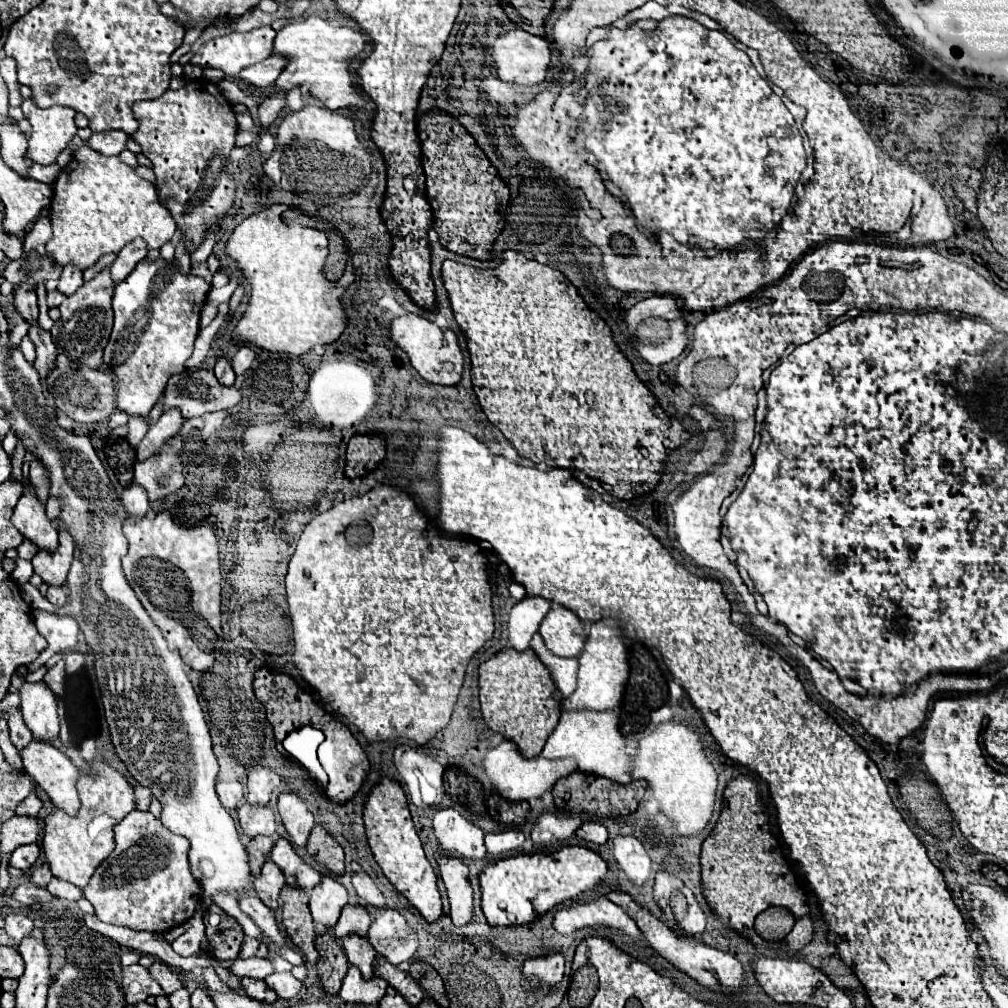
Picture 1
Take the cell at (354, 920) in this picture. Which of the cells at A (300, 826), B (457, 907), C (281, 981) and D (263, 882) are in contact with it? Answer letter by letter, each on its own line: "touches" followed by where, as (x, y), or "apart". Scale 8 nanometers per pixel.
A: apart
B: apart
C: apart
D: apart

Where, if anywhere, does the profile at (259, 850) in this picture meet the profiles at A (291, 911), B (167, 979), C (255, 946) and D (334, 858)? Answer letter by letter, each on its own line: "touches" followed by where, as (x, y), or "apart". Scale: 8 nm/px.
A: apart
B: apart
C: apart
D: apart

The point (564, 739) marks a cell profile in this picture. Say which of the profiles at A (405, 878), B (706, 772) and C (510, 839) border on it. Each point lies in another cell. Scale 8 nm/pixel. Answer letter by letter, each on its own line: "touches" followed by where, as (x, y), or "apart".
A: apart
B: touches (629, 772)
C: apart

